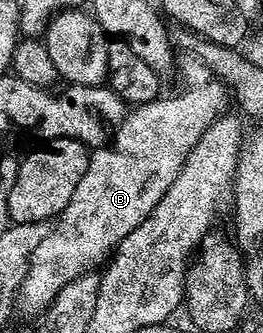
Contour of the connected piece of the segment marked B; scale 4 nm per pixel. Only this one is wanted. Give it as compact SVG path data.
M216 78L207 81L203 86L190 87L183 92L185 93L182 96L165 94L126 111L124 120L113 133L113 139L90 155L87 170L79 186L75 186L75 194L71 194L71 202L67 202L60 216L56 217L47 238L43 238L43 242L39 242L39 246L35 248L27 274L17 287L17 312L21 311L25 316L31 315L32 312L43 313L63 286L81 275L100 269L113 255L117 244L123 242L123 238L127 238L127 234L131 234L131 230L135 230L139 222L146 220L151 210L155 210L155 206L159 206L163 194L171 190L171 182L175 182L179 170L183 170L187 154L191 154L195 142L199 142L211 122L217 120L218 116L226 115L228 108L225 107L231 104L230 89Z

